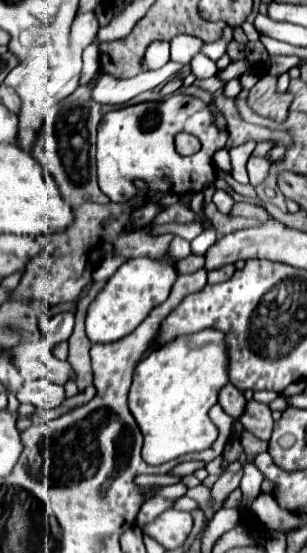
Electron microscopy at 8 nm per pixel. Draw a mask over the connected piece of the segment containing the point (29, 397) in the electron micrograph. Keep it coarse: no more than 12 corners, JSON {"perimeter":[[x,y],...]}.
{"perimeter":[[49,379],[25,381],[17,399],[55,409],[65,399],[63,385]]}

